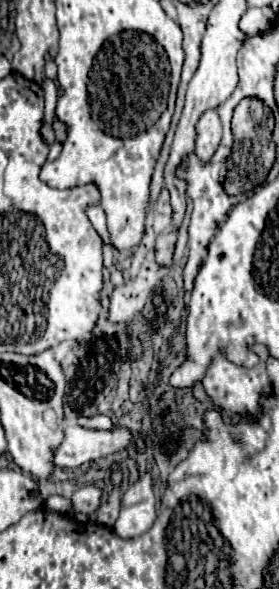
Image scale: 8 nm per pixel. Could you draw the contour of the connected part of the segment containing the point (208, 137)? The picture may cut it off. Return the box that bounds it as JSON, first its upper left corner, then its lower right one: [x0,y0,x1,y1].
[196,110,222,162]

